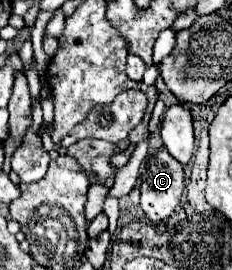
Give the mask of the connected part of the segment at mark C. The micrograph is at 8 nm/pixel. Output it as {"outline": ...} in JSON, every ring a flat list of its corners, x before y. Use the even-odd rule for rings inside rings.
{"outline":[[165,150,149,154,141,164,141,208,151,222,167,220,183,194,183,166]]}

